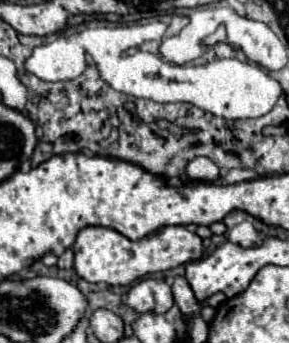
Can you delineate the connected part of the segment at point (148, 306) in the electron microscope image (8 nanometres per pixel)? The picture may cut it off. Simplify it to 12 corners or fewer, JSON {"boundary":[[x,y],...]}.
{"boundary":[[138,281],[124,297],[136,313],[172,307],[170,285]]}

